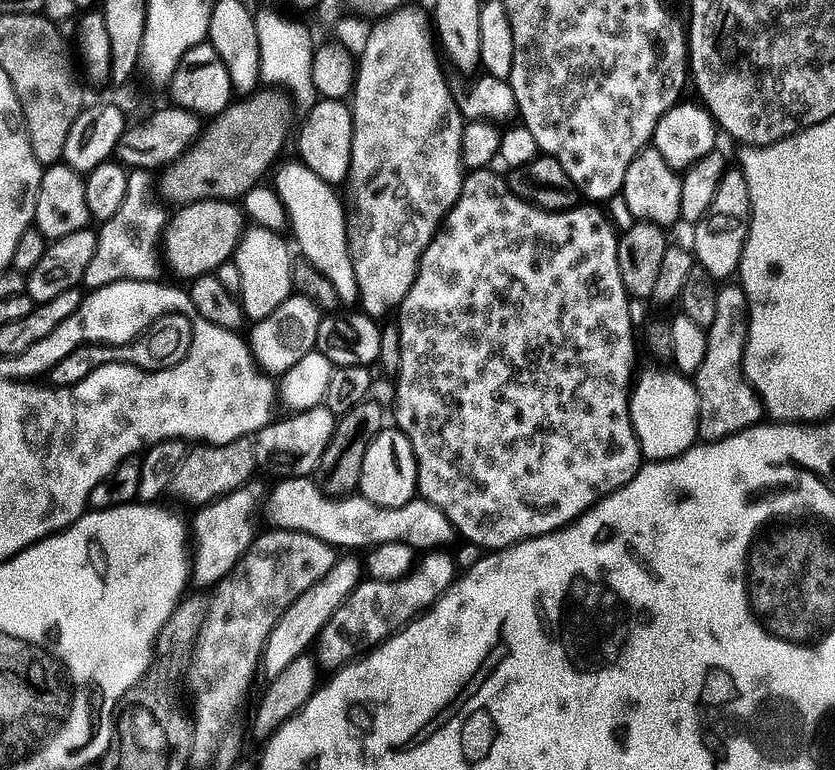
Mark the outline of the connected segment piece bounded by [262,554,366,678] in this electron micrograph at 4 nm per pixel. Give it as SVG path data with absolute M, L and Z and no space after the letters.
M355 555L345 556L348 556L345 560L344 557L337 559L334 570L330 570L330 574L326 574L326 578L322 578L322 582L318 582L310 590L306 590L306 594L302 594L302 598L298 598L298 602L294 602L294 606L290 606L290 610L286 610L286 614L278 622L274 634L270 636L267 650L264 652L262 668L265 673L269 672L269 677L278 676L287 668L293 667L297 663L295 660L311 644L313 647L319 641L320 633L323 632L327 624L332 623L336 611L342 607L344 601L362 582L362 577L366 572L365 565L363 563L360 565L352 557Z

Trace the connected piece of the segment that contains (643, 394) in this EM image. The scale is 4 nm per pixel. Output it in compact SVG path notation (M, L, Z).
M652 368L642 373L632 389L632 429L636 432L640 455L645 461L675 460L677 456L690 451L700 436L699 395L695 383L675 370L663 372L660 368Z

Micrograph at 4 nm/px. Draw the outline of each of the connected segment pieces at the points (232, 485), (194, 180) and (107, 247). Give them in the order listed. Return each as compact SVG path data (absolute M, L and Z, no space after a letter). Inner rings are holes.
M247 439L237 440L234 444L196 446L176 471L170 492L184 504L210 505L247 485L255 472L258 472L256 449Z
M264 88L219 113L190 151L165 171L164 188L176 206L204 200L234 202L243 199L279 161L278 156L285 148L292 128L292 110L291 97L285 91Z
M135 169L129 173L128 178L128 186L127 186L127 196L124 199L123 206L119 208L118 214L114 216L112 220L109 220L104 225L101 225L101 228L98 232L97 237L97 245L96 245L96 255L94 256L94 261L90 262L90 266L87 267L86 274L84 275L83 287L88 289L89 291L96 291L100 288L104 288L106 285L116 284L118 281L122 280L142 280L145 282L155 281L159 276L157 276L160 272L160 256L162 260L162 254L160 251L160 247L162 244L162 237L167 229L168 225L168 214L158 206L153 206L154 204L154 182L151 178L153 176L147 169Z

